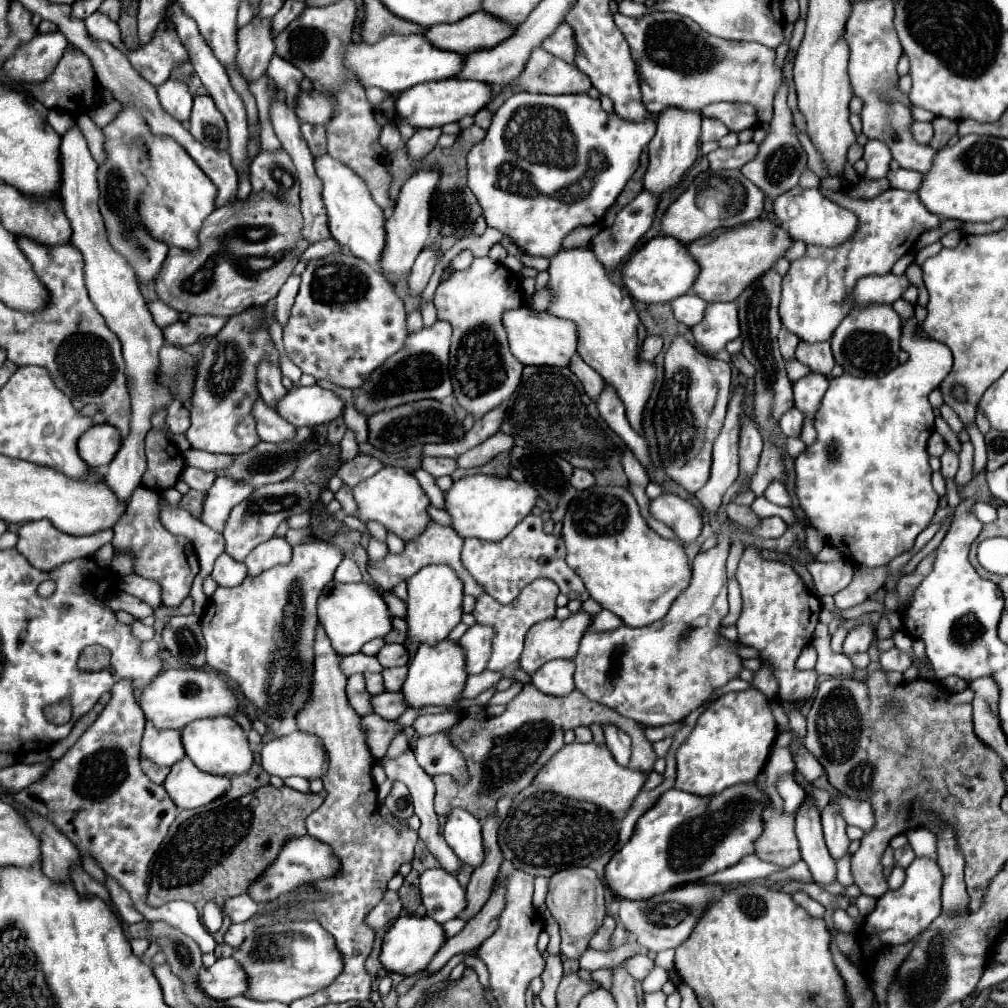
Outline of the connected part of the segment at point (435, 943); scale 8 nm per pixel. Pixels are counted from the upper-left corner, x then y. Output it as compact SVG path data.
M402 916L390 926L390 930L384 936L382 942L382 952L380 952L380 962L388 972L398 972L402 976L412 976L430 964L434 958L434 952L442 948L442 942L446 942L446 932L444 928L430 920L428 916Z

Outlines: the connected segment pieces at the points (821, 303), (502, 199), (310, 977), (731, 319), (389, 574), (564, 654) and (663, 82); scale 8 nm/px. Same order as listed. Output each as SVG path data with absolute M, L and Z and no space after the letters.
M890 188L872 200L864 200L852 198L842 190L818 190L838 206L852 210L860 218L860 228L856 236L852 236L850 244L842 244L836 248L808 246L808 254L800 260L794 260L782 280L782 324L800 340L812 344L832 338L834 328L838 328L838 324L850 312L852 290L860 278L890 272L894 262L902 254L910 252L922 232L932 230L940 224L940 218L926 210L926 206L918 200L916 192Z
M530 92L512 94L494 114L490 130L468 154L468 186L478 198L486 224L498 228L530 256L550 258L562 240L578 226L596 224L614 204L626 182L638 168L642 150L656 132L654 120L628 122L614 112L606 114L600 100L588 94L542 96Z
M314 920L260 926L256 932L248 934L232 958L238 960L248 974L248 998L278 1000L284 1004L306 998L330 986L344 968L334 938Z
M718 302L706 306L706 316L692 328L696 344L704 352L718 352L726 342L740 336L736 302Z
M430 522L430 524L426 526L426 530L424 530L418 538L406 542L406 546L404 546L404 550L402 550L400 554L388 554L388 556L382 558L382 560L368 560L368 574L372 576L372 580L374 580L374 584L376 584L378 588L382 588L382 590L392 590L396 584L400 584L400 582L404 582L404 580L412 578L412 576L414 576L420 568L424 568L424 566L430 566L430 564L446 564L446 566L450 566L450 568L458 574L458 578L464 582L464 594L480 596L480 594L484 594L484 590L478 588L478 584L474 582L474 578L466 572L466 568L464 568L462 562L460 562L462 542L464 542L464 540L462 540L450 526L442 526L442 524L438 524L438 522Z
M580 610L566 620L550 618L534 624L534 628L530 628L530 632L526 634L520 668L528 674L534 674L550 660L572 660L578 654L578 644L590 628L590 622L592 616Z
M654 12L642 18L614 16L618 30L626 36L632 60L640 76L644 106L652 114L666 108L700 110L714 102L752 104L758 112L758 122L768 124L774 116L774 96L782 86L784 74L776 66L776 52L758 42L722 40L698 28L690 18L674 12Z

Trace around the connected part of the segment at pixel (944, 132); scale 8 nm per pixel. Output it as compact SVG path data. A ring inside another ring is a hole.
M934 118L932 120L932 126L934 126L934 138L938 136L940 140L930 140L930 148L944 148L948 144L948 140L956 134L956 128L958 128L958 122L956 120L950 120L950 118Z

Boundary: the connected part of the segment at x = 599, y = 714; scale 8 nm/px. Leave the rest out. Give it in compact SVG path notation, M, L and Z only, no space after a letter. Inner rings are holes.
M524 684L522 692L506 706L506 712L494 718L484 718L484 720L474 720L470 716L462 716L460 722L456 726L452 726L450 730L446 730L450 742L462 752L466 766L468 766L468 774L470 780L466 784L458 784L450 774L440 774L434 776L434 784L436 784L436 800L434 800L434 810L438 816L446 816L452 808L460 806L464 810L468 810L472 816L476 816L478 820L490 816L496 812L496 802L502 796L510 796L514 798L518 792L522 792L524 788L528 788L534 780L534 776L540 772L540 768L550 760L550 756L554 756L562 746L564 746L564 732L578 728L578 726L590 726L592 722L596 724L614 724L618 728L622 728L626 734L630 734L632 740L632 754L628 766L640 772L650 774L652 766L654 766L657 756L653 750L652 744L644 736L644 726L620 716L618 712L614 712L612 708L602 708L602 704L594 704L592 700L586 700L586 696L582 696L582 692L574 690L572 694L558 698L558 696L548 696L542 694L538 688L534 688L534 684Z

